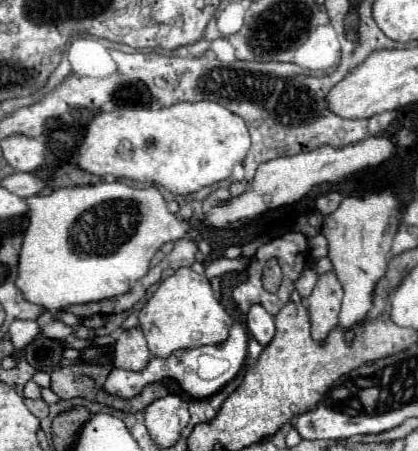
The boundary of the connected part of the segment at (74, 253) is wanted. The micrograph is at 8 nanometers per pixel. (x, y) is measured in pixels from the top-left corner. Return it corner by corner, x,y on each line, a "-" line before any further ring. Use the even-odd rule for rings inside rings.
114,181
84,187
60,187
48,197
32,197
26,201
30,207
30,223
24,231
16,287
30,303
46,307
46,313
40,317
44,323
54,321
54,315
66,305
100,301
130,291
134,283
148,273
148,263
154,253
164,243
178,241
192,229
192,221
178,219
166,207
162,193
154,185

